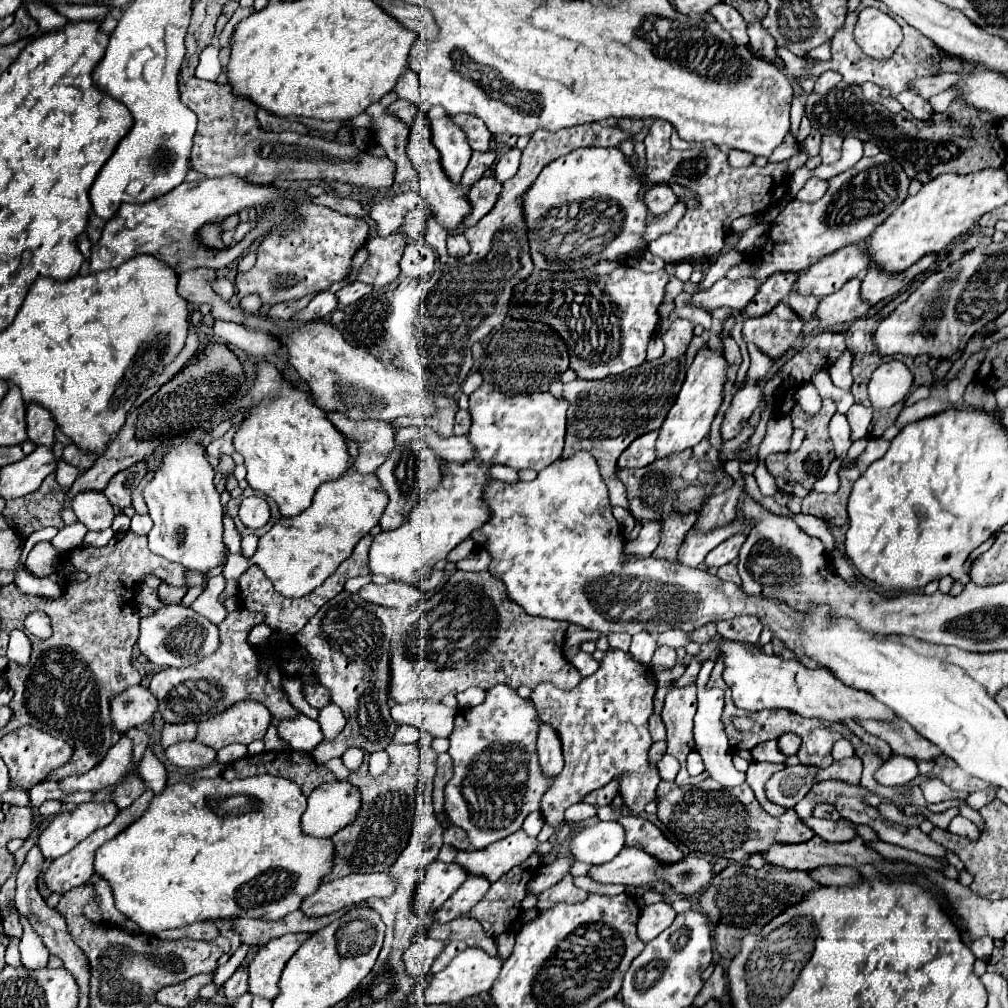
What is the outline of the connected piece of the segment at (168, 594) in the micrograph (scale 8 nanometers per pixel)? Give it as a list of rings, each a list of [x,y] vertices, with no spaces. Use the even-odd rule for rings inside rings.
[[[169,586],[169,590],[165,588],[161,588],[159,590],[159,598],[163,600],[163,602],[173,602],[173,604],[179,604],[181,600],[183,600],[183,596],[185,596],[185,588],[177,588],[177,586]]]

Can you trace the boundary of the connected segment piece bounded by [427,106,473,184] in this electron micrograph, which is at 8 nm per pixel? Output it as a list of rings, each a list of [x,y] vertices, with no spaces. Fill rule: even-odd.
[[[431,106],[427,116],[431,120],[433,142],[441,154],[441,166],[451,182],[459,184],[459,178],[463,176],[463,170],[467,168],[467,162],[473,154],[467,136],[461,126],[451,122],[441,106]]]

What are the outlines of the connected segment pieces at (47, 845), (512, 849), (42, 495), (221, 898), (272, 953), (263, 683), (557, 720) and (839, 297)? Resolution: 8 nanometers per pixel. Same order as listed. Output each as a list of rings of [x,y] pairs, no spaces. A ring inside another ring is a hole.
[[[85,802],[53,816],[39,834],[37,848],[45,860],[55,860],[73,850],[91,832],[107,826],[119,810],[109,802]]]
[[[517,830],[515,834],[493,842],[483,850],[459,852],[455,856],[455,864],[465,868],[469,876],[483,876],[489,884],[493,884],[513,866],[525,862],[537,846],[537,838],[531,838],[523,830]]]
[[[49,474],[37,492],[17,500],[7,500],[5,516],[13,520],[13,530],[21,540],[29,538],[35,530],[55,526],[63,528],[61,510],[65,506],[65,488],[57,484],[55,474]]]
[[[251,776],[243,780],[233,780],[227,782],[223,778],[199,778],[191,782],[177,782],[177,784],[167,784],[163,794],[153,796],[149,802],[145,814],[127,826],[119,836],[109,840],[105,846],[101,846],[95,852],[95,874],[99,874],[103,880],[109,882],[113,898],[115,898],[115,908],[133,920],[141,932],[145,934],[157,934],[161,930],[169,928],[181,928],[187,924],[203,922],[203,920],[217,920],[217,918],[263,918],[263,920],[279,920],[287,916],[289,912],[299,910],[301,900],[309,896],[319,884],[325,874],[331,870],[331,840],[325,838],[311,838],[301,832],[301,814],[305,812],[307,798],[303,792],[297,788],[295,782],[279,776]]]
[[[285,934],[259,948],[255,958],[247,966],[249,992],[261,998],[275,1000],[279,994],[279,974],[283,972],[287,960],[305,942],[309,934]]]
[[[247,608],[229,612],[227,618],[219,624],[221,630],[221,646],[215,654],[205,656],[201,662],[187,666],[187,668],[165,668],[157,672],[151,680],[149,690],[159,700],[159,712],[165,722],[181,724],[181,722],[203,722],[223,710],[231,708],[241,700],[255,700],[267,706],[271,716],[281,720],[293,720],[299,710],[291,706],[287,694],[283,690],[275,690],[267,676],[259,672],[259,658],[253,646],[249,644],[247,636],[253,626],[263,622],[263,614],[251,612]],[[261,674],[261,676],[259,676]]]
[[[607,650],[605,658],[599,662],[599,670],[587,678],[583,678],[575,690],[561,690],[549,682],[539,684],[531,690],[531,702],[535,704],[535,710],[539,718],[551,726],[561,740],[561,750],[565,758],[563,772],[555,778],[555,782],[549,786],[549,790],[543,794],[541,800],[541,814],[543,820],[557,828],[563,824],[563,812],[579,802],[583,796],[587,796],[593,790],[599,790],[607,786],[609,782],[619,782],[619,794],[623,798],[623,804],[629,808],[631,816],[641,816],[647,802],[655,798],[655,790],[659,784],[657,770],[649,766],[647,752],[653,744],[651,734],[647,730],[647,718],[653,714],[653,694],[657,690],[657,684],[653,680],[653,672],[649,666],[639,664],[633,660],[631,654],[625,654],[621,650]]]
[[[853,278],[841,290],[819,300],[819,306],[817,306],[819,330],[827,332],[835,324],[851,322],[867,314],[869,306],[859,298],[859,286],[861,286],[861,280]]]

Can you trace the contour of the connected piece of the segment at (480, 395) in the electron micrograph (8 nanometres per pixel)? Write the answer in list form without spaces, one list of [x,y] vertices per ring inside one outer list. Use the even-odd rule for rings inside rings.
[[[481,384],[469,396],[471,430],[469,442],[475,448],[475,456],[469,462],[447,462],[441,468],[441,482],[437,488],[429,488],[417,500],[417,506],[409,512],[403,526],[379,532],[369,548],[371,574],[385,574],[405,584],[415,584],[423,574],[443,560],[449,550],[467,540],[471,532],[479,530],[487,518],[491,518],[489,504],[485,502],[485,486],[491,482],[489,468],[493,464],[511,466],[515,470],[533,468],[543,470],[551,462],[561,458],[565,440],[565,412],[567,400],[555,398],[549,392],[533,392],[527,396],[509,396],[493,384]]]

